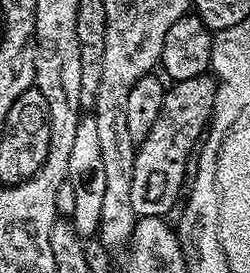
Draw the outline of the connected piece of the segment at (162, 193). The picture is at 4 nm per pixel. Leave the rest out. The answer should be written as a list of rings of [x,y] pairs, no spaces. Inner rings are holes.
[[[205,73],[198,77],[186,77],[185,79],[177,79],[164,92],[164,100],[162,101],[162,109],[158,113],[158,121],[154,121],[154,129],[150,129],[150,133],[146,133],[146,137],[140,144],[134,161],[134,185],[130,185],[130,201],[134,201],[134,213],[137,217],[141,215],[158,215],[161,217],[167,216],[167,211],[176,203],[176,198],[181,198],[183,187],[183,174],[186,170],[186,161],[193,152],[197,150],[198,144],[201,142],[202,136],[205,134],[206,128],[212,117],[212,110],[216,104],[216,85],[217,82],[211,74]]]

